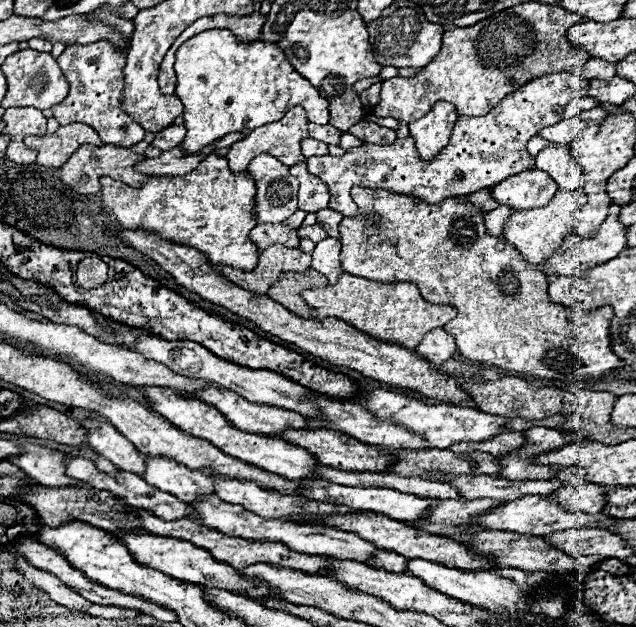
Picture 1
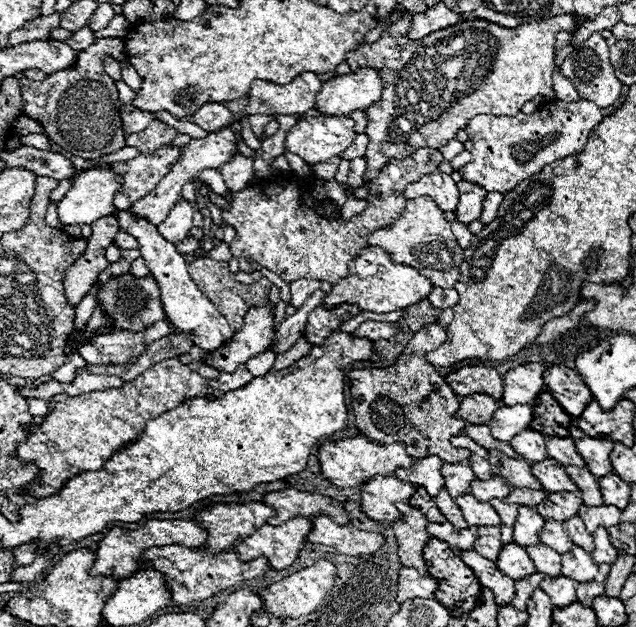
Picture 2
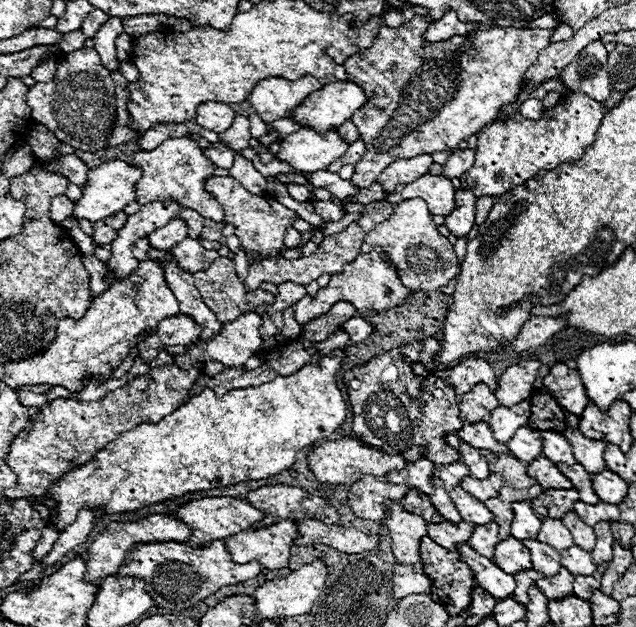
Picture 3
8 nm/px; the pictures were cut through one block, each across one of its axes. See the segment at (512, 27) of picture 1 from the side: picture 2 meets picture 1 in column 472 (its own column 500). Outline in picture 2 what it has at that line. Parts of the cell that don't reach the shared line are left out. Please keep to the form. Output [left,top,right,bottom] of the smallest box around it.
[346,14,576,180]

